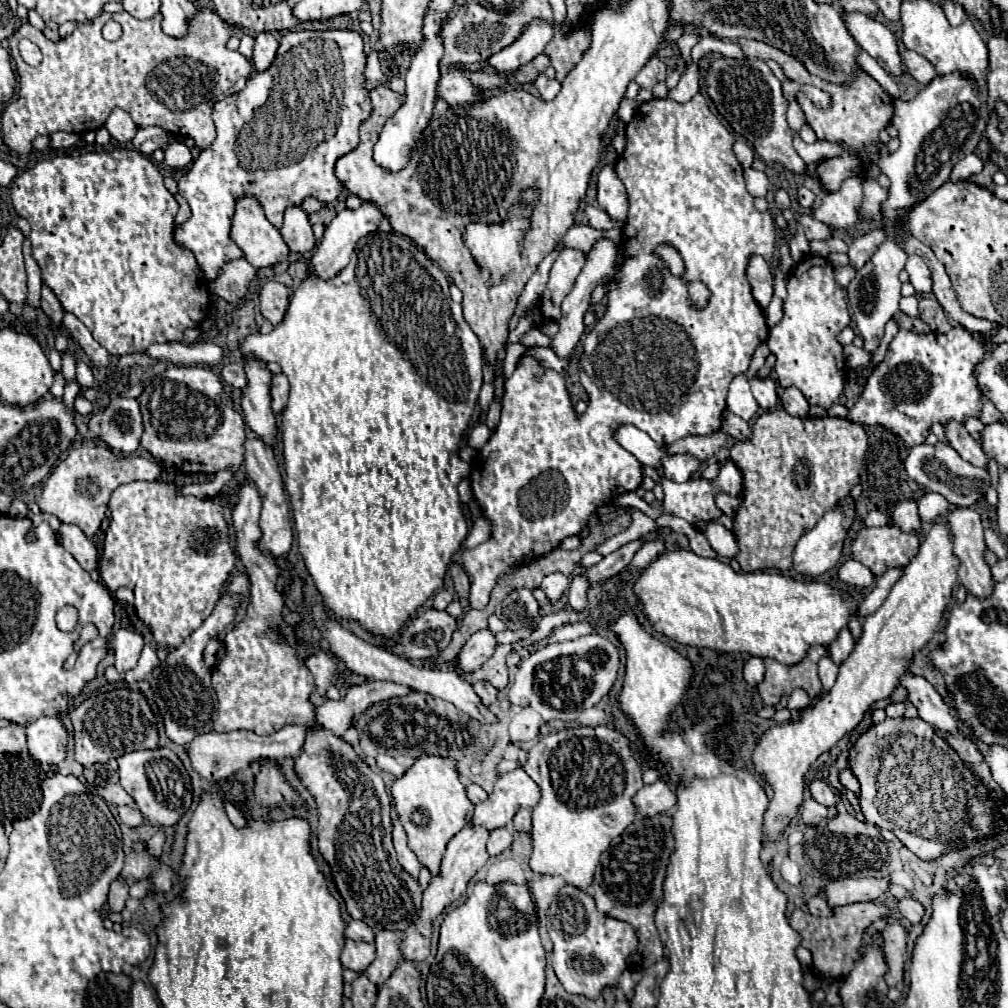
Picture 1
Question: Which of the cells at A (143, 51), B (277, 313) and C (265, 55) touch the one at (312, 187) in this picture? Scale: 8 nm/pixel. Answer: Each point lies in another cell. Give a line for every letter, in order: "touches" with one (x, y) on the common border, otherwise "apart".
A: touches (233, 93)
B: apart
C: touches (274, 58)

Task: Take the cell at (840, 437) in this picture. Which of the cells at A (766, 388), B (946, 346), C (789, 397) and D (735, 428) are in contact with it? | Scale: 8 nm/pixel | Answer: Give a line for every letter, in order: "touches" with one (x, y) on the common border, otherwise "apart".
A: touches (770, 409)
B: touches (855, 421)
C: touches (790, 414)
D: touches (745, 439)

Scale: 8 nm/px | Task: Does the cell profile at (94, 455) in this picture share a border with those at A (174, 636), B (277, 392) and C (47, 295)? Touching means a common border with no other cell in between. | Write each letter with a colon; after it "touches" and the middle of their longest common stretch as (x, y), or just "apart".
A: touches (127, 482)
B: apart
C: apart

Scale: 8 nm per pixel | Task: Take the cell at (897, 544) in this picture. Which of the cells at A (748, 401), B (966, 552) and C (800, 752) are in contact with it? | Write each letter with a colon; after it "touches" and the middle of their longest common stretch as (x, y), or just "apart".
A: apart
B: apart
C: touches (916, 554)

